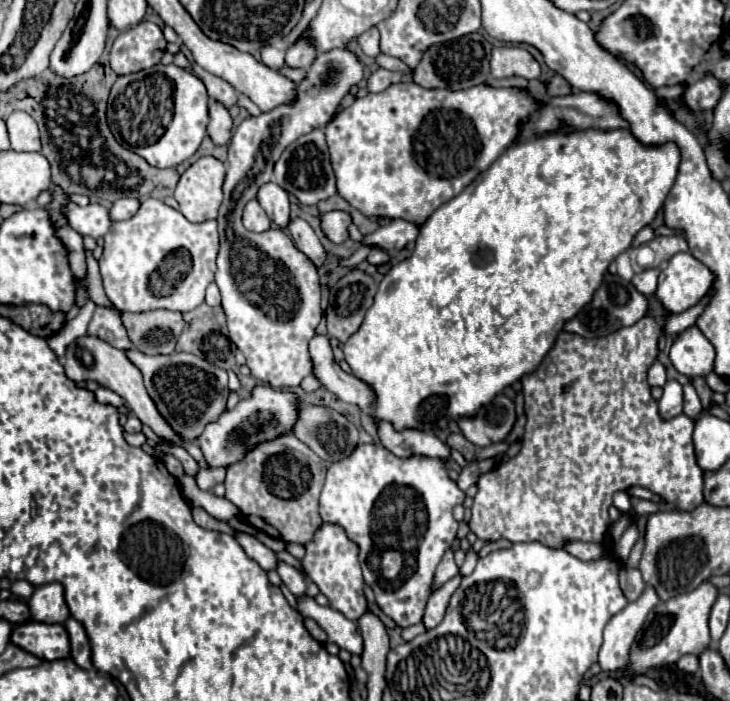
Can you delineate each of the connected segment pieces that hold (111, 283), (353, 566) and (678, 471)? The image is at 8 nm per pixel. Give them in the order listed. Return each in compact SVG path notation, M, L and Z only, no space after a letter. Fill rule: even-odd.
M149 198L133 218L113 222L105 234L103 256L99 258L105 294L123 312L157 308L189 312L205 300L205 288L213 282L217 270L217 252L219 234L215 220L193 224L163 200Z
M323 524L315 532L313 542L305 546L305 550L307 554L301 564L307 570L309 578L319 586L321 594L327 596L329 606L341 612L349 620L361 618L361 614L365 614L367 610L367 600L363 596L363 576L361 576L361 566L357 560L357 546L353 546L353 542L345 538L345 532L341 530L341 526Z
M651 316L637 320L633 326L623 326L623 328L619 328L619 330L615 330L603 338L583 338L583 336L571 334L571 332L559 334L555 346L549 350L549 354L545 356L541 366L533 374L523 376L523 380L521 380L523 382L523 396L525 396L525 414L527 414L525 434L521 438L521 452L515 458L511 458L509 462L497 464L493 470L483 474L477 482L479 492L473 498L469 528L471 528L471 532L475 532L475 536L479 540L495 542L499 538L505 538L509 542L541 542L549 548L563 548L567 542L573 542L573 540L601 542L609 524L611 524L609 506L613 502L611 500L613 494L619 490L627 490L631 486L641 486L641 488L651 490L653 494L659 494L667 502L667 508L679 508L679 510L689 512L689 510L695 510L697 506L701 506L705 502L705 498L703 498L703 474L701 474L701 470L697 470L697 460L695 460L693 442L691 442L695 422L691 418L687 418L685 414L679 414L671 420L663 420L659 416L657 402L653 400L651 388L647 384L647 370L651 368L651 364L657 360L657 354L659 354L659 348L657 348L659 338L661 338L661 326Z

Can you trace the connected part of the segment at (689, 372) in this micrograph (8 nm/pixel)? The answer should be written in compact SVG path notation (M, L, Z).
M689 326L677 336L669 358L685 376L707 376L713 370L713 346L697 326Z

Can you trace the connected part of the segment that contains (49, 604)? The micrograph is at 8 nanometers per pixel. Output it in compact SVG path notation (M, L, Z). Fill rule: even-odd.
M57 582L37 586L29 598L29 612L37 622L65 624L69 618L69 608L63 598L63 586Z

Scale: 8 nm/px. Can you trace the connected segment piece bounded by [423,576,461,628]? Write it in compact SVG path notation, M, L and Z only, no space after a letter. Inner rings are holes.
M455 576L449 582L445 582L445 586L441 586L441 590L437 590L437 592L433 592L429 596L429 602L427 602L427 608L425 608L425 616L423 616L423 622L425 622L427 628L435 628L443 620L445 610L449 606L449 600L451 600L453 592L457 590L459 582L461 582L461 576Z

